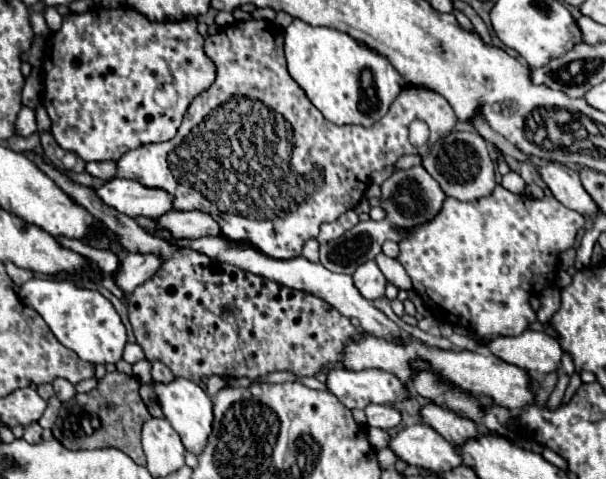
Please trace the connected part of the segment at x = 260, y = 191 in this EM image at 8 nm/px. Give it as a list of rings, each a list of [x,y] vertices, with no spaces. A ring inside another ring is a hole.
[[[256,19],[232,23],[206,37],[204,51],[218,69],[216,81],[190,103],[174,139],[128,151],[116,163],[116,175],[122,179],[134,179],[144,187],[164,189],[172,195],[172,207],[176,211],[206,211],[206,215],[214,215],[222,227],[220,233],[226,235],[226,239],[250,243],[250,247],[258,247],[258,251],[272,259],[294,259],[302,255],[302,247],[308,239],[318,237],[322,223],[332,223],[338,215],[358,205],[370,185],[372,171],[392,165],[402,155],[426,155],[430,145],[448,135],[458,119],[442,95],[408,85],[394,101],[396,111],[388,111],[372,127],[338,127],[324,119],[290,77],[282,43],[282,27],[272,21]],[[414,119],[422,119],[430,127],[430,141],[424,147],[414,147],[408,141],[408,125]]]

